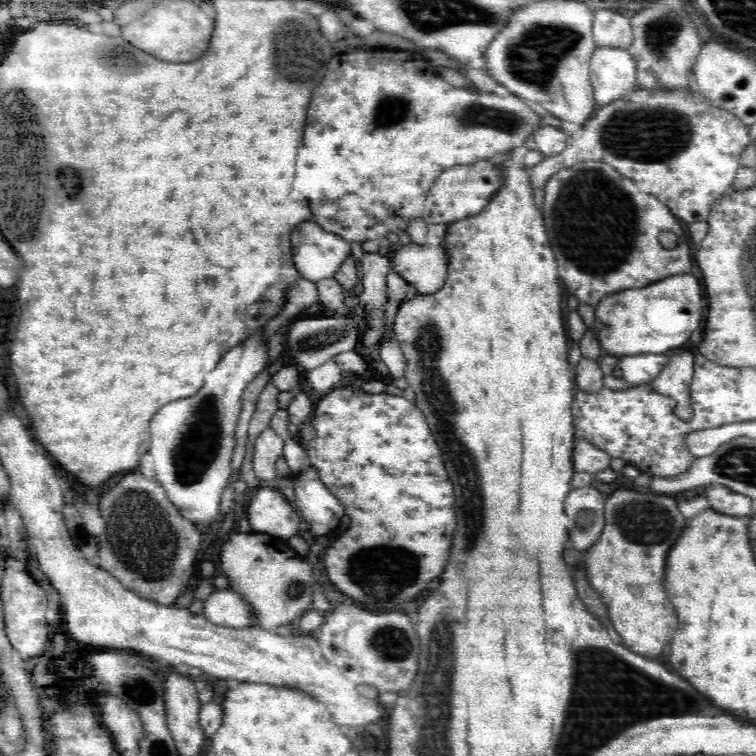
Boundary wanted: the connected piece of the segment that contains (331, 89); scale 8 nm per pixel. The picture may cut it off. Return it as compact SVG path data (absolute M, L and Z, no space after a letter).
M356 50L348 54L338 53L328 64L328 72L324 76L324 82L318 86L318 96L314 96L314 104L310 104L310 120L306 120L306 172L302 172L302 192L314 200L314 212L311 220L316 221L324 230L334 233L345 240L362 244L367 240L379 241L386 238L388 232L395 232L406 239L406 227L411 219L420 218L423 210L423 202L434 181L448 167L473 163L480 159L494 156L496 152L503 151L509 154L518 146L524 146L528 138L540 127L540 118L544 111L535 103L509 95L500 97L496 93L482 93L473 89L456 88L442 79L440 74L432 76L426 74L426 68L420 66L414 68L414 64L408 60L408 52L378 52L378 50Z

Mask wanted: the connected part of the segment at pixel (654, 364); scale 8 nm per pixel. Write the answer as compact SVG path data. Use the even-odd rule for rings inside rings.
M670 354L624 356L620 358L618 366L623 379L631 385L650 384L666 368Z

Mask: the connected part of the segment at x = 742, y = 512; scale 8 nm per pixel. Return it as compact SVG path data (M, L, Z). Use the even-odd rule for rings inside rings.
M709 485L706 496L709 498L710 508L722 514L750 517L755 510L752 499L722 485Z

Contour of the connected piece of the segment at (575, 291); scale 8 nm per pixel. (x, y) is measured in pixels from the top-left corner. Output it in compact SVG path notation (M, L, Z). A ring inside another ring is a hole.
M586 159L570 167L562 167L546 181L543 189L545 195L540 211L543 213L549 242L554 246L558 274L568 294L574 295L580 304L596 308L610 293L630 288L644 288L648 284L691 272L691 240L684 234L672 211L654 196L640 192L636 181L624 176L606 161ZM662 232L672 232L678 237L676 248L664 248L660 244L658 238Z

